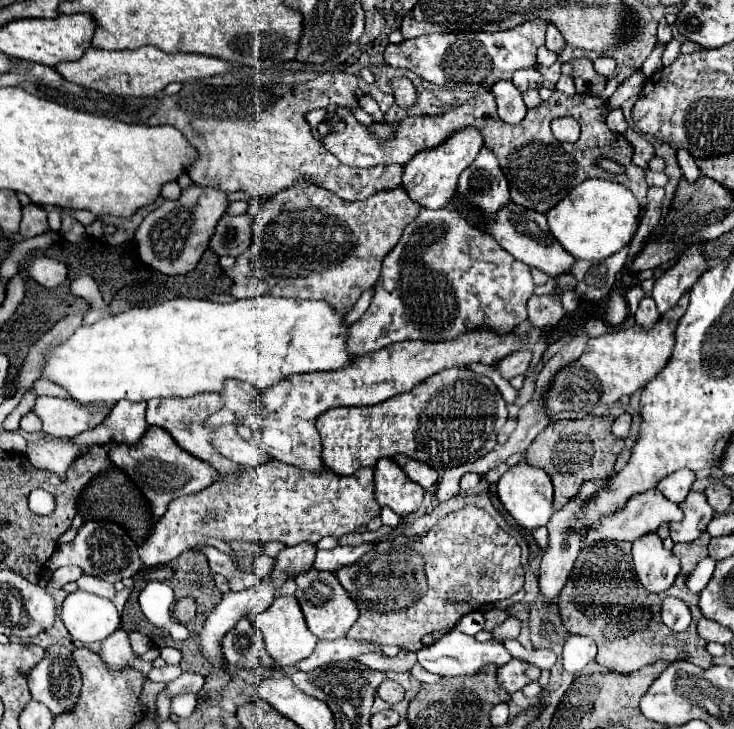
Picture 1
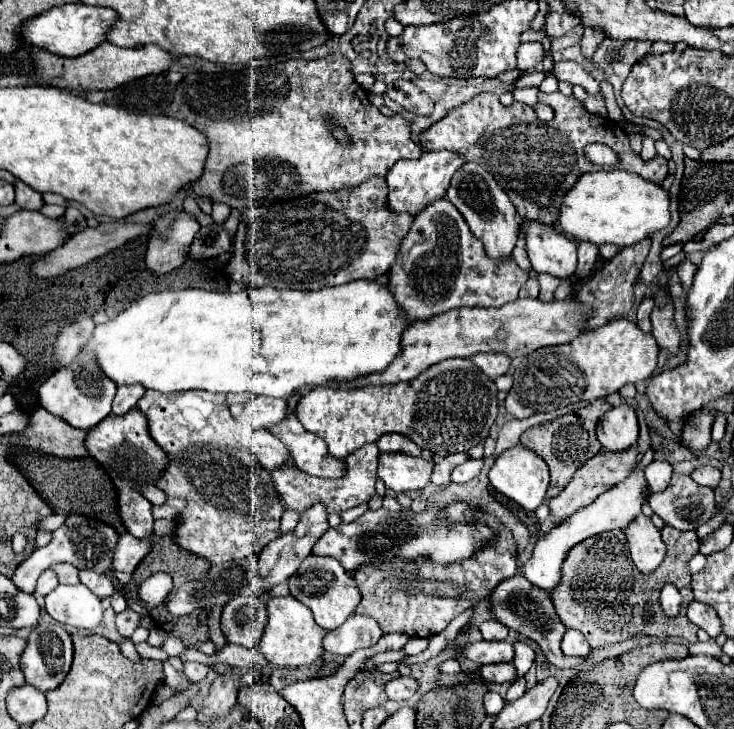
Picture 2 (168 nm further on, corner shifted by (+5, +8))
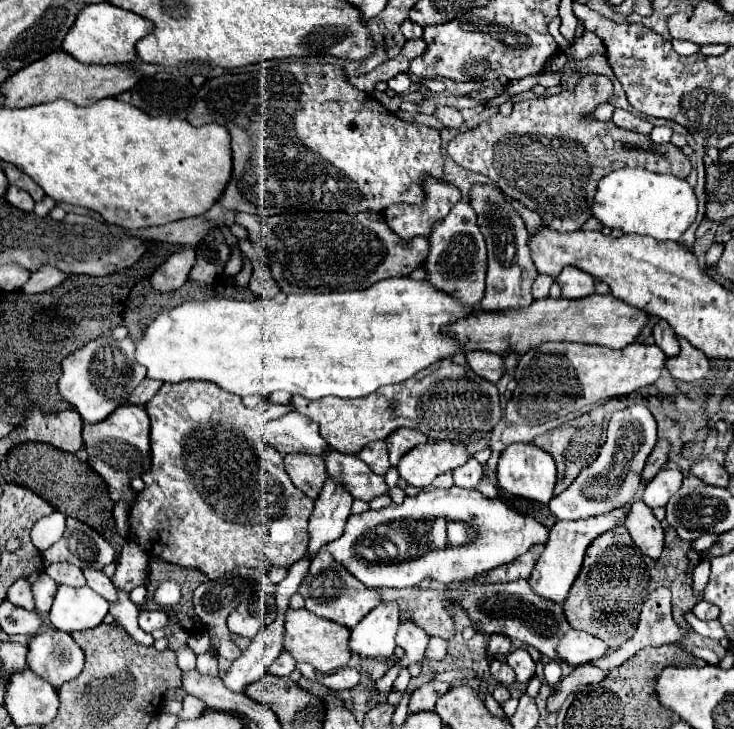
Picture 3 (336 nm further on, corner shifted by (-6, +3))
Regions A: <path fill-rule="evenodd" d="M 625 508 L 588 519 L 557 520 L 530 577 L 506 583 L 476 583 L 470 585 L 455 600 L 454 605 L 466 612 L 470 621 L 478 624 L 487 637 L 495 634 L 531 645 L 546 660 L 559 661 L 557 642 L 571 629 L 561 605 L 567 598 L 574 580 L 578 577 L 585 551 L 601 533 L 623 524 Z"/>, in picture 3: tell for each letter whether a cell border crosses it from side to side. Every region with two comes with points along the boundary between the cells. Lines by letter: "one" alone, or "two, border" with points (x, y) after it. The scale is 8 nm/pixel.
A: two, border (527, 580), (531, 590), (536, 595), (552, 600), (560, 606)

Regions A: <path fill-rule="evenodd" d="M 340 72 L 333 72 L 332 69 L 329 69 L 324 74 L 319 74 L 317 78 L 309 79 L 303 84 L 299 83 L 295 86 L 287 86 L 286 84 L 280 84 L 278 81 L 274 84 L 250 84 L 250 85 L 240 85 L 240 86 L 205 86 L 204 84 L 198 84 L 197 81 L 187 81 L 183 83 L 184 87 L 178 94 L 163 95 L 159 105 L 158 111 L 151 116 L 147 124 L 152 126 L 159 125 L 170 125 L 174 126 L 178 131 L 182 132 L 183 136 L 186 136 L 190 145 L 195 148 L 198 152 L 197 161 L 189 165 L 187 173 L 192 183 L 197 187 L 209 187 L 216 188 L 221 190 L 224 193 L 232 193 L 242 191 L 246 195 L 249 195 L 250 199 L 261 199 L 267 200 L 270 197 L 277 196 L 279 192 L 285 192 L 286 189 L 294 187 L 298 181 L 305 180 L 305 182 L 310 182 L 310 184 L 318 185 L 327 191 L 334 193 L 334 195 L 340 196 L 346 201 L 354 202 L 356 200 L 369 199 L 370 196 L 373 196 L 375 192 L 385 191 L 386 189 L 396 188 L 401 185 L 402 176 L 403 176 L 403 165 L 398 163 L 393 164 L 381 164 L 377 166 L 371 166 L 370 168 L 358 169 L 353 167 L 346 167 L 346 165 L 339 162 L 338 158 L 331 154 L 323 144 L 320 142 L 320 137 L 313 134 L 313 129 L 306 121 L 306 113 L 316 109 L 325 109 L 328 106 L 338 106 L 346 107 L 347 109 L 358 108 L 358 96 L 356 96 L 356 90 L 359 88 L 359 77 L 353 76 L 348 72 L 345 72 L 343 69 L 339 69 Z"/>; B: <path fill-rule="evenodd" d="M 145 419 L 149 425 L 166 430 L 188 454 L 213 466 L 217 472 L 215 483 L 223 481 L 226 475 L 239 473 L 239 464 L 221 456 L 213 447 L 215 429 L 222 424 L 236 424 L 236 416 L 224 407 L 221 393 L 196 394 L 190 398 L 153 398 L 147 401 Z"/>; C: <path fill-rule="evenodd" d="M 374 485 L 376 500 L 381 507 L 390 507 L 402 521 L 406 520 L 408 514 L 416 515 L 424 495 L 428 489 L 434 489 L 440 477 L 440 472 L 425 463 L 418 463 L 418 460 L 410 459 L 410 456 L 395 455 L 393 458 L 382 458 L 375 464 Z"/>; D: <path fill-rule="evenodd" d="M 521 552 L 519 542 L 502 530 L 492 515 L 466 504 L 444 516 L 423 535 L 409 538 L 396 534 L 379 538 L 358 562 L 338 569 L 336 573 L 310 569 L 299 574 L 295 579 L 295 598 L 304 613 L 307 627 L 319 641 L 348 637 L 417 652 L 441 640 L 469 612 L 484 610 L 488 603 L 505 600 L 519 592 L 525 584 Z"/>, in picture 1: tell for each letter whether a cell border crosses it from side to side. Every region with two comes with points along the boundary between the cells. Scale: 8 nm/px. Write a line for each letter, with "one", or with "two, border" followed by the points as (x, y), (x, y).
A: one
B: two, border (223, 407), (206, 421), (209, 426), (215, 428)
C: two, border (393, 458), (393, 461), (413, 481), (427, 489)
D: two, border (335, 573), (338, 583), (349, 594), (359, 612), (347, 630), (347, 636)

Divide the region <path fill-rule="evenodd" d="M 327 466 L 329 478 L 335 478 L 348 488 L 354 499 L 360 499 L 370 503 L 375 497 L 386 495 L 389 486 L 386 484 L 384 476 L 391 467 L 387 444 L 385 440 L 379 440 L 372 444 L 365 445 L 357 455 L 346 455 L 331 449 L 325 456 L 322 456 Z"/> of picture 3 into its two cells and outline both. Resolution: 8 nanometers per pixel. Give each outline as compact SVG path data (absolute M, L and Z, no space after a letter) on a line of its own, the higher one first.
M385 440L365 445L360 450L360 453L357 453L357 457L364 463L369 464L371 471L378 475L385 475L386 471L391 467Z
M331 449L322 459L329 478L344 484L354 499L370 503L375 497L388 493L389 486L384 476L371 471L369 464L361 461L357 455L346 455Z

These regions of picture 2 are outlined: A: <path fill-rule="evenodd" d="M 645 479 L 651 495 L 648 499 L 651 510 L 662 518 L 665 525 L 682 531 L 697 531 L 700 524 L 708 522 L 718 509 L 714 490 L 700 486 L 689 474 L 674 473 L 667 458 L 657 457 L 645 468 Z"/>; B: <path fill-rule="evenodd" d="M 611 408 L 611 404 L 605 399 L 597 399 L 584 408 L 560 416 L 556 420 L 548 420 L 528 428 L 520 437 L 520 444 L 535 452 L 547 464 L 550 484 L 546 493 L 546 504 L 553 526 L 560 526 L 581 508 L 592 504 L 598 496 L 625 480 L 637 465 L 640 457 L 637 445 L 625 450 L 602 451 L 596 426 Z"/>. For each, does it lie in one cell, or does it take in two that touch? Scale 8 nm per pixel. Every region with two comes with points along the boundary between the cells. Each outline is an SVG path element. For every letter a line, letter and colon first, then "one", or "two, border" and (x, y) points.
A: two, border (674, 473), (670, 477), (666, 488), (651, 494)
B: two, border (601, 451), (587, 459), (573, 473), (563, 489), (555, 497), (547, 500)

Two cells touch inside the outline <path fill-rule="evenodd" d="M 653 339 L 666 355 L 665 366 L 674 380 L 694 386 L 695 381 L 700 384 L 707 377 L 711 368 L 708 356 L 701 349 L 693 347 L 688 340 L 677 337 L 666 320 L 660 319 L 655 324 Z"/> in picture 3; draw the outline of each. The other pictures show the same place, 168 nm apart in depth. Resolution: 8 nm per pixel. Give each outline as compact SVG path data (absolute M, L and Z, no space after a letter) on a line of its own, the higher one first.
M660 319L654 327L653 339L655 344L660 348L666 358L676 356L680 354L680 345L678 337L674 332L674 329L670 327L670 324L666 320Z
M679 338L680 354L666 358L665 366L675 380L691 383L692 386L702 383L711 368L710 360L701 349L693 347L688 340Z

